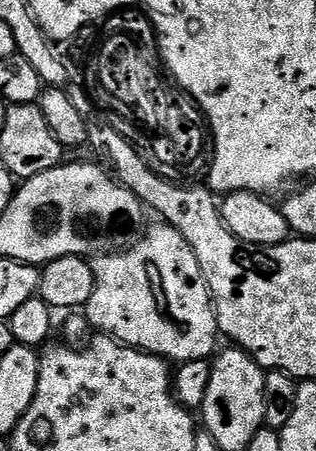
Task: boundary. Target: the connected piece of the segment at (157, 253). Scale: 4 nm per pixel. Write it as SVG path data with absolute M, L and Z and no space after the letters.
M165 223L157 224L151 229L149 226L144 236L130 248L93 258L94 290L92 299L88 299L86 304L84 316L93 328L94 325L98 328L99 334L109 335L123 345L142 349L170 363L213 358L219 348L220 334L218 321L214 317L214 303L210 299L210 288L206 286L200 263L196 263L196 255L180 231Z

